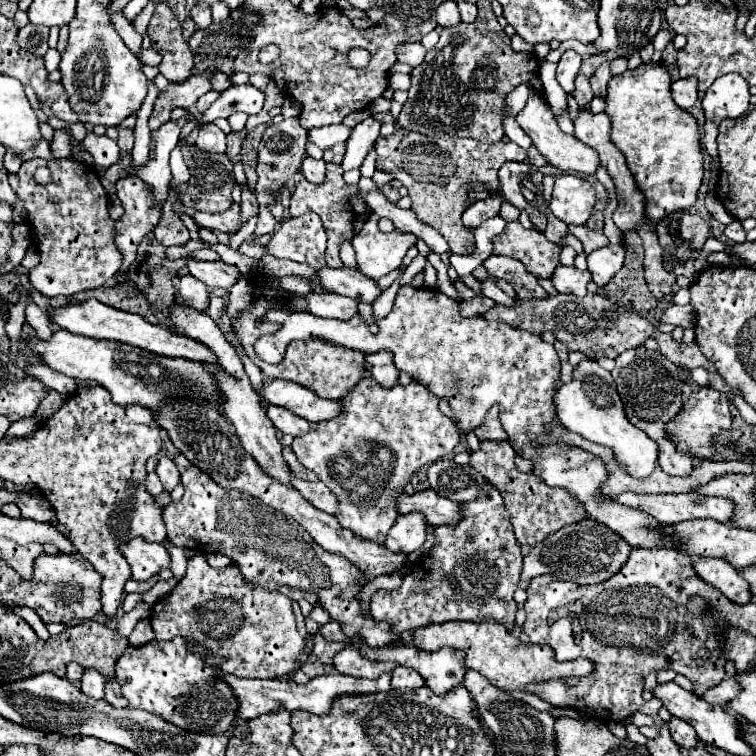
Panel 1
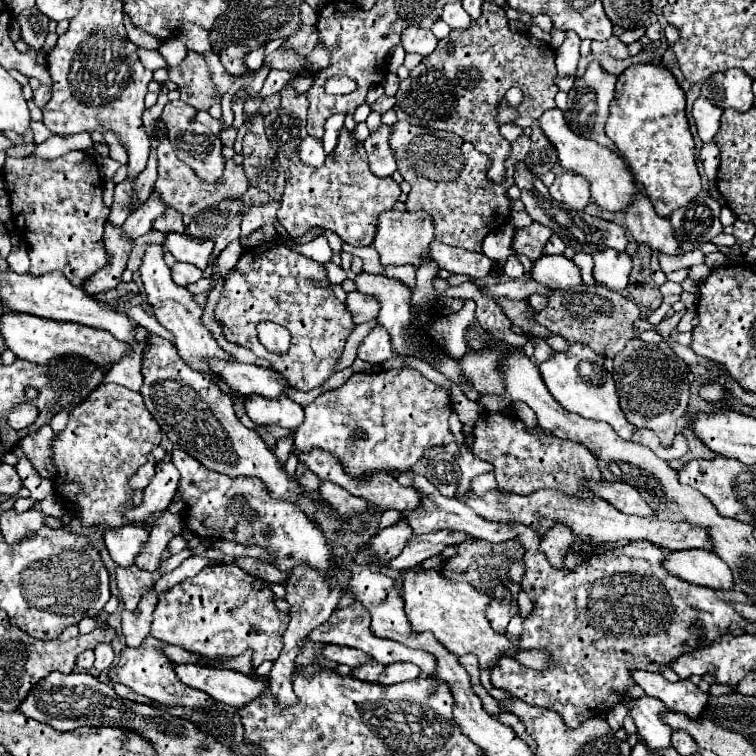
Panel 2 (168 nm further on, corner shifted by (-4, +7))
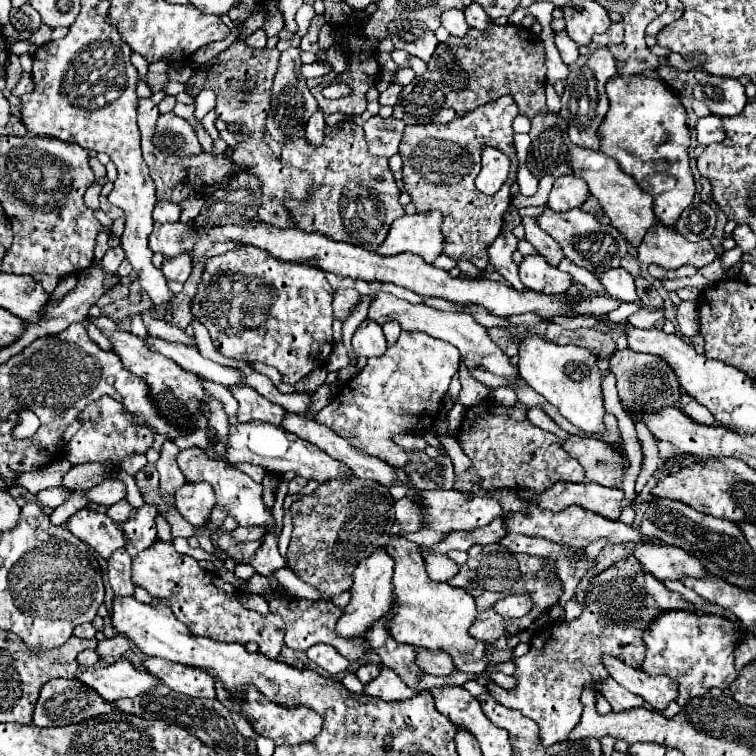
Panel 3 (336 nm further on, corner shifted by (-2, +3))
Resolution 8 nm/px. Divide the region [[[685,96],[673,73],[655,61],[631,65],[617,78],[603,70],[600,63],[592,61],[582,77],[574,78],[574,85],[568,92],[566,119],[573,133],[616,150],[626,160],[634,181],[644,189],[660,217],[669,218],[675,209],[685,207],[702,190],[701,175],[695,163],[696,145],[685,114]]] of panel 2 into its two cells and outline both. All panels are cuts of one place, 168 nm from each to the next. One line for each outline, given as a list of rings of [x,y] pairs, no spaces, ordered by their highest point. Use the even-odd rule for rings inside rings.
[[[592,61],[582,77],[574,78],[574,85],[568,92],[569,104],[566,115],[573,133],[584,139],[596,141],[596,143],[612,150],[616,150],[616,145],[607,137],[605,127],[607,118],[609,118],[611,103],[615,98],[615,87],[616,78],[603,70],[600,63]]]
[[[659,62],[631,65],[616,78],[615,98],[606,122],[605,133],[615,143],[616,153],[626,160],[634,181],[644,189],[660,217],[669,218],[675,209],[685,207],[696,199],[702,190],[701,175],[695,163],[696,145],[685,114],[685,96],[677,78]]]

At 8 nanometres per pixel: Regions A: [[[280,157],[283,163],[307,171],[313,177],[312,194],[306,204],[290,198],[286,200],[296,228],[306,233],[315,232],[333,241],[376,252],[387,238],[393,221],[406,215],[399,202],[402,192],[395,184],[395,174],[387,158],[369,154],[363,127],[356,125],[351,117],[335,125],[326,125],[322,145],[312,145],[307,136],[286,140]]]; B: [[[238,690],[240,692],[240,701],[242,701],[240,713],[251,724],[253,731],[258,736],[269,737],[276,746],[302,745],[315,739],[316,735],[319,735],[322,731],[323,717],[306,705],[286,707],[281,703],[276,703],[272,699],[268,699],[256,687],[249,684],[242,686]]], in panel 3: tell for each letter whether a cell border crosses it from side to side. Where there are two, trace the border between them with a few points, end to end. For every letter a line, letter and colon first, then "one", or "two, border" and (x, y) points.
A: one
B: one

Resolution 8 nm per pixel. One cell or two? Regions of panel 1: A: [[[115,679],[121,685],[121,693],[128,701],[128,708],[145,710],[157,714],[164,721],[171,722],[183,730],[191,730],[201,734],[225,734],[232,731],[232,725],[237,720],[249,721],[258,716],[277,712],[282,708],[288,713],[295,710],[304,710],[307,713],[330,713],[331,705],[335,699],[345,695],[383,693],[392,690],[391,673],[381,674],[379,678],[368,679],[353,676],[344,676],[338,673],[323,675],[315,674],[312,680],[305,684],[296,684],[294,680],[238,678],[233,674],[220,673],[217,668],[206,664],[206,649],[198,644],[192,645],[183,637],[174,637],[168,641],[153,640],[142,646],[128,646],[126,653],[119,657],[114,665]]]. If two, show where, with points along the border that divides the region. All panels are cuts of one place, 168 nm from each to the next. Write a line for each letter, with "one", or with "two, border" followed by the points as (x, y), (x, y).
A: two, border (220, 673), (219, 676), (229, 686), (237, 700), (238, 719)

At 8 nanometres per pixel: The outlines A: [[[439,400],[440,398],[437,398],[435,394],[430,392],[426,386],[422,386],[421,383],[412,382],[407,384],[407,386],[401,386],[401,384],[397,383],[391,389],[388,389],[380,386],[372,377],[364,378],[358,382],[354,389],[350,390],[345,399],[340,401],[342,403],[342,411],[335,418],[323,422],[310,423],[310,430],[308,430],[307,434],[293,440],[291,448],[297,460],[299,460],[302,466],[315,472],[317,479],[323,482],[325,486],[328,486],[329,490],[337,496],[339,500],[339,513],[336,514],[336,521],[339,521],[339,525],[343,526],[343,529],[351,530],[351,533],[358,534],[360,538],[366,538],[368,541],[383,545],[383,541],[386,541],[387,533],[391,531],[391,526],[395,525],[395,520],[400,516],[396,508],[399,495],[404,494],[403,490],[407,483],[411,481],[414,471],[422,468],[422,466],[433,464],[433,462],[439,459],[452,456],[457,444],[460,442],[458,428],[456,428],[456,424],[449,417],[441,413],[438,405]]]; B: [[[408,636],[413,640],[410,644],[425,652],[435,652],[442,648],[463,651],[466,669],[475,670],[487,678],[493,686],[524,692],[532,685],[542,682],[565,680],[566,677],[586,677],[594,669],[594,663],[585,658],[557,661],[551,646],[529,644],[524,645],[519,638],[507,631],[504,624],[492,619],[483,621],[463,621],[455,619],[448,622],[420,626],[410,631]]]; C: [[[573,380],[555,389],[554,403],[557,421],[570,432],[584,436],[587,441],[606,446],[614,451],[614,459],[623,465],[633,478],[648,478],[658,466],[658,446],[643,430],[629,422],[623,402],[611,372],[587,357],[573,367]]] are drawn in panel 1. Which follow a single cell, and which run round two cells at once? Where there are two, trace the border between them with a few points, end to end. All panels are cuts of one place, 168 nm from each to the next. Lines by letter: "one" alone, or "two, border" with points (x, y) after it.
A: one
B: one
C: one

